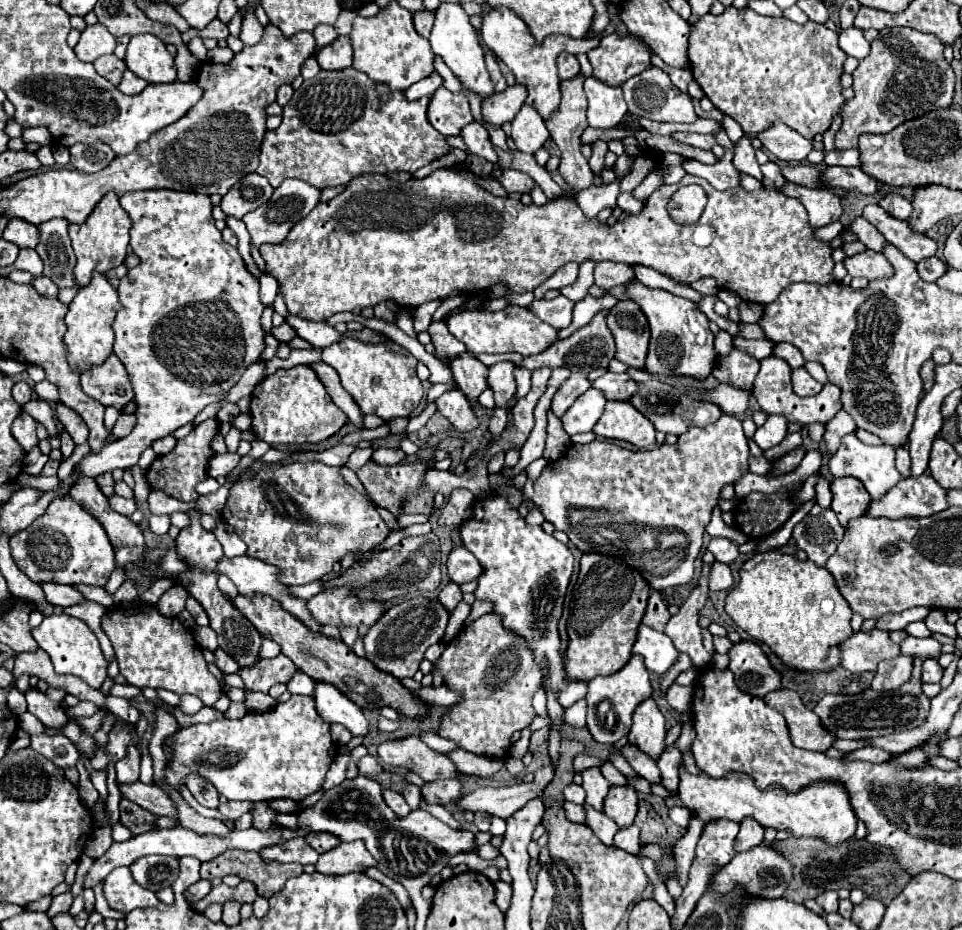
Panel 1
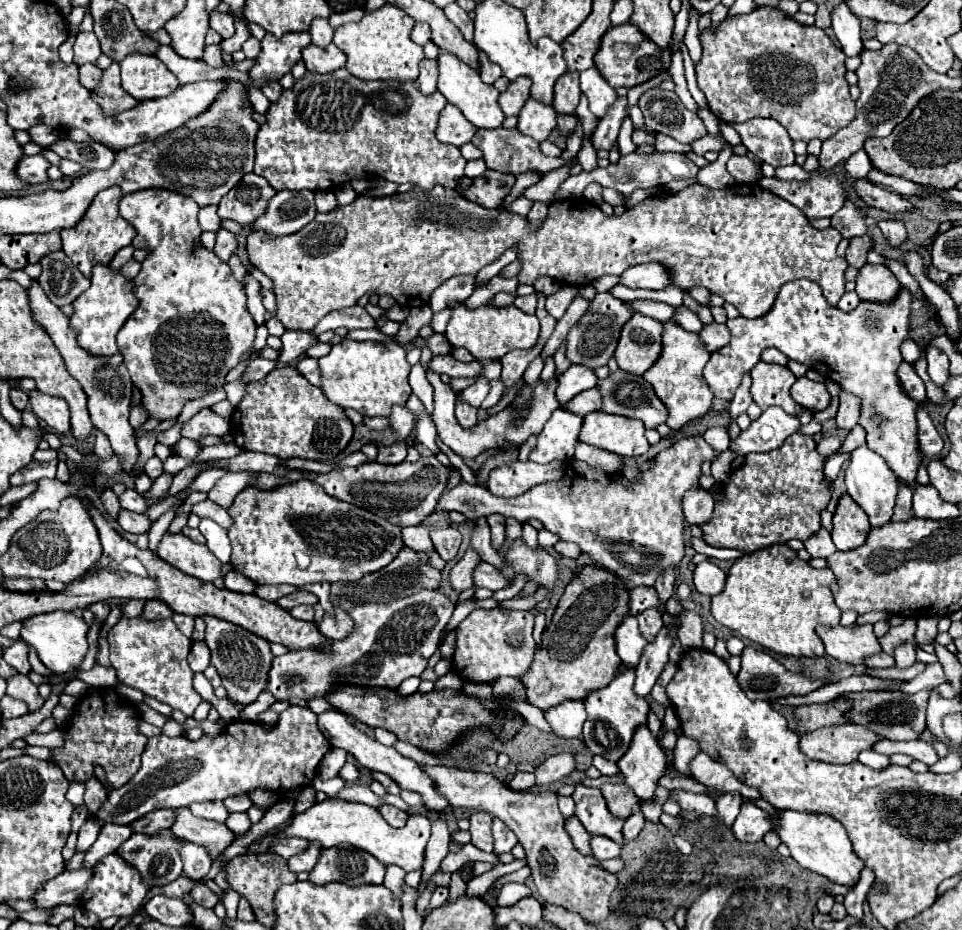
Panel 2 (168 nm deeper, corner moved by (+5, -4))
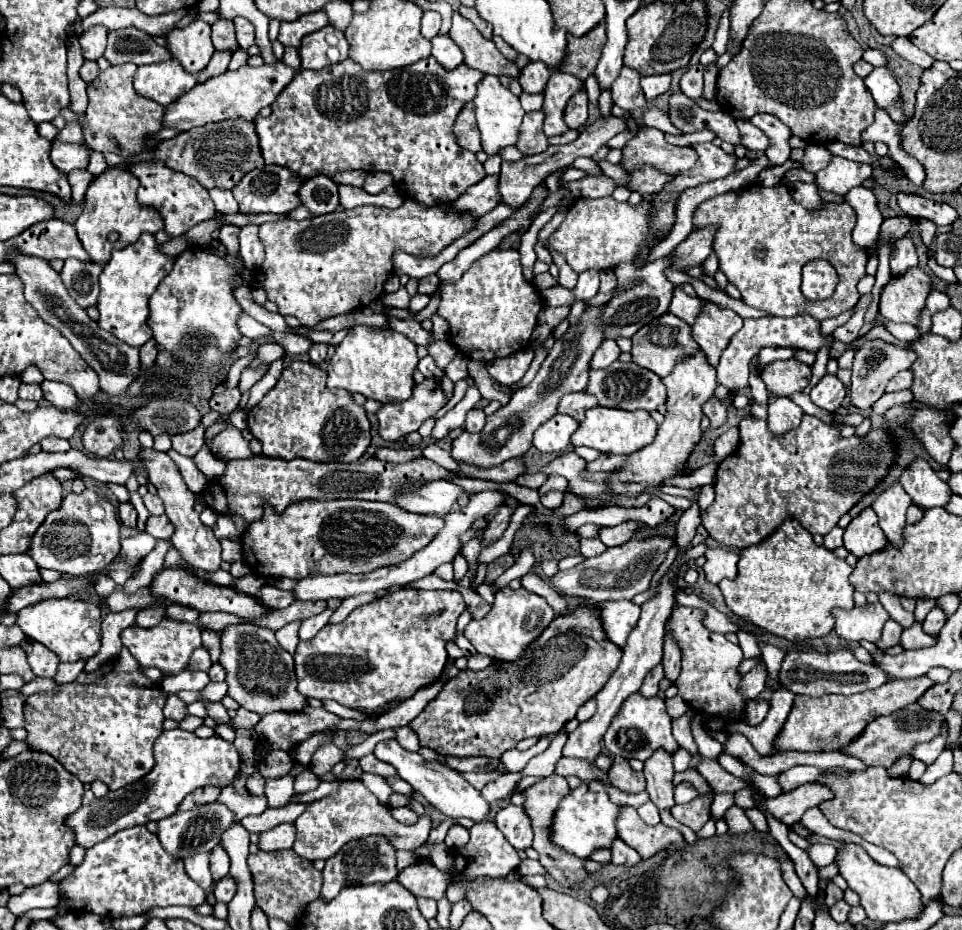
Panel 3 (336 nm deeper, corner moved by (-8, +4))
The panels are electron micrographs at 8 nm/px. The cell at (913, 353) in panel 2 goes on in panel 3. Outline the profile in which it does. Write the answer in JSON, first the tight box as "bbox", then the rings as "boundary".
{"bbox":[881,318,921,344],"boundary":[[[881,318],[881,320],[883,320],[883,324],[885,324],[885,328],[887,328],[897,340],[901,340],[901,342],[911,344],[911,342],[915,342],[915,340],[921,336],[919,330],[917,330],[915,326],[911,326],[911,324],[893,324],[893,322],[885,320],[885,318]]]}

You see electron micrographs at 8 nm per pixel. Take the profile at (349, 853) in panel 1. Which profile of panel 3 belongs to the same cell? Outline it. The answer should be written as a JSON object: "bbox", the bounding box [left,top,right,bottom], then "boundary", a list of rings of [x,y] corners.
{"bbox":[321,836,397,900],"boundary":[[[369,836],[359,840],[349,840],[347,846],[343,846],[331,860],[325,862],[323,868],[323,890],[321,898],[331,900],[339,894],[345,886],[357,886],[357,884],[373,884],[373,882],[391,882],[397,878],[397,860],[395,860],[395,848],[391,848],[391,842],[385,836]]]}

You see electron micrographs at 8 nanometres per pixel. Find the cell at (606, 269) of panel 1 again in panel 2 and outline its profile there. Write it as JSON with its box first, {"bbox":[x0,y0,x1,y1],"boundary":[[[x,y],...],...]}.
{"bbox":[620,262,672,290],"boundary":[[[648,262],[648,264],[642,264],[642,266],[628,268],[620,278],[622,278],[622,284],[626,284],[630,288],[662,290],[662,288],[672,284],[672,280],[668,276],[670,274],[666,272],[666,268],[662,264]]]}

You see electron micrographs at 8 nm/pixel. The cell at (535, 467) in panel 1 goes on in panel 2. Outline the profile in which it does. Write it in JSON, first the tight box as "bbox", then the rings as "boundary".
{"bbox":[530,408,580,464],"boundary":[[[558,408],[558,412],[554,412],[554,416],[538,434],[536,446],[530,452],[530,460],[538,464],[548,464],[552,460],[570,460],[574,456],[574,446],[578,442],[580,428],[580,416]]]}

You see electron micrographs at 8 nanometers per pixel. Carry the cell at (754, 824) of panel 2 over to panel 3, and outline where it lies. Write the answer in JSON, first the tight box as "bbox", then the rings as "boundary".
{"bbox":[745,782,833,826],"boundary":[[[745,782],[745,788],[749,788],[753,792],[753,798],[755,798],[755,806],[761,810],[761,812],[769,812],[773,818],[781,820],[783,824],[787,826],[793,826],[799,822],[801,814],[811,808],[811,806],[819,806],[819,802],[823,800],[829,800],[833,794],[827,786],[823,784],[803,784],[787,794],[779,794],[775,798],[769,798],[769,796],[759,796],[759,792]]]}

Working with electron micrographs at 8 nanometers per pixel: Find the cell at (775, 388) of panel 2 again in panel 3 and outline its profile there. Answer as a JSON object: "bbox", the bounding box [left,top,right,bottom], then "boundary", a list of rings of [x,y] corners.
{"bbox":[763,360,811,396],"boundary":[[[775,360],[763,372],[767,390],[775,396],[793,396],[803,392],[811,380],[811,368],[799,360]]]}

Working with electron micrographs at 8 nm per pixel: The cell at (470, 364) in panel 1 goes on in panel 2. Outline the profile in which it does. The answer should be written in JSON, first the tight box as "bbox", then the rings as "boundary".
{"bbox":[456,402,478,428],"boundary":[[[458,402],[458,404],[456,404],[456,420],[458,420],[458,424],[460,424],[462,428],[472,428],[472,426],[478,422],[478,418],[476,418],[476,408],[470,408],[468,404]]]}

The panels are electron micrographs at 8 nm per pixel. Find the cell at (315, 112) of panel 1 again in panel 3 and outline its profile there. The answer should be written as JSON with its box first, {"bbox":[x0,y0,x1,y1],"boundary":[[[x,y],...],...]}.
{"bbox":[255,56,487,204],"boundary":[[[433,56],[389,72],[365,72],[353,60],[343,60],[321,70],[299,70],[295,80],[271,104],[273,114],[269,118],[255,118],[261,154],[265,164],[285,166],[303,180],[319,174],[333,178],[333,174],[347,170],[389,172],[395,186],[407,196],[415,196],[421,204],[453,202],[469,186],[487,176],[475,154],[459,148],[453,134],[455,118],[475,98],[481,76],[483,72],[467,68],[467,64],[459,64],[453,72],[447,72]]]}

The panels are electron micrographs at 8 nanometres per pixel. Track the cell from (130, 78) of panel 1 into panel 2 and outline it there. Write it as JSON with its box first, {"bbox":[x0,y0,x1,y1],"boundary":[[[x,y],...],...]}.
{"bbox":[92,62,138,116],"boundary":[[[112,62],[102,72],[102,78],[100,78],[98,86],[92,90],[92,98],[100,106],[104,116],[116,116],[124,110],[132,110],[138,104],[120,86],[120,64],[118,62]]]}

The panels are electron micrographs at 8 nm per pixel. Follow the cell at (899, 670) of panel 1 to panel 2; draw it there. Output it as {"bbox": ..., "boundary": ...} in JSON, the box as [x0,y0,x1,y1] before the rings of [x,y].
{"bbox":[894,638,916,668],"boundary":[[[916,638],[910,640],[910,642],[902,642],[896,652],[894,652],[894,660],[896,660],[896,666],[898,668],[910,668],[914,662],[916,662]]]}

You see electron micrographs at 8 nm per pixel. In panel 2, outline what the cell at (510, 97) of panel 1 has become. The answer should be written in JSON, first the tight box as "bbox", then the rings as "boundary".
{"bbox":[498,76,532,116],"boundary":[[[522,76],[510,82],[508,90],[500,94],[498,102],[500,102],[500,108],[506,112],[506,116],[516,116],[520,112],[524,102],[530,98],[530,86],[532,86],[532,80]]]}

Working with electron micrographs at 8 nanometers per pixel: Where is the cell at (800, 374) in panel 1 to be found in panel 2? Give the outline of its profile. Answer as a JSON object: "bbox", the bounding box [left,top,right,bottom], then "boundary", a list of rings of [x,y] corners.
{"bbox":[792,378,830,412],"boundary":[[[798,378],[796,384],[792,386],[792,398],[808,408],[810,412],[820,412],[820,410],[826,410],[828,404],[830,404],[830,394],[826,390],[824,384],[820,382],[812,382],[808,378]]]}

